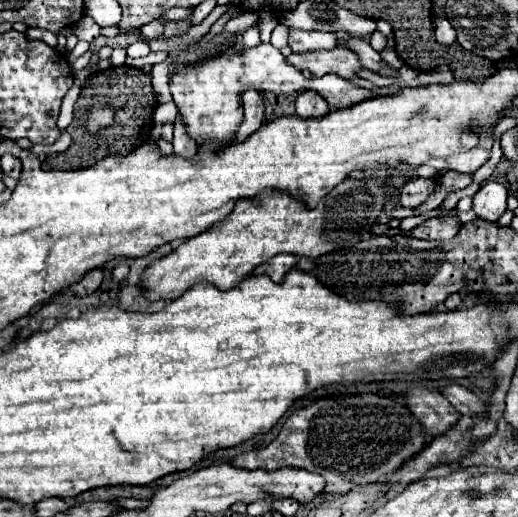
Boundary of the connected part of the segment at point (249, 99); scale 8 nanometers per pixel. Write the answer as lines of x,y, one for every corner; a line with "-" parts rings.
246,90
242,94
244,106
244,122
236,130
236,142
244,142
250,134
254,134
264,124
264,98
258,90

